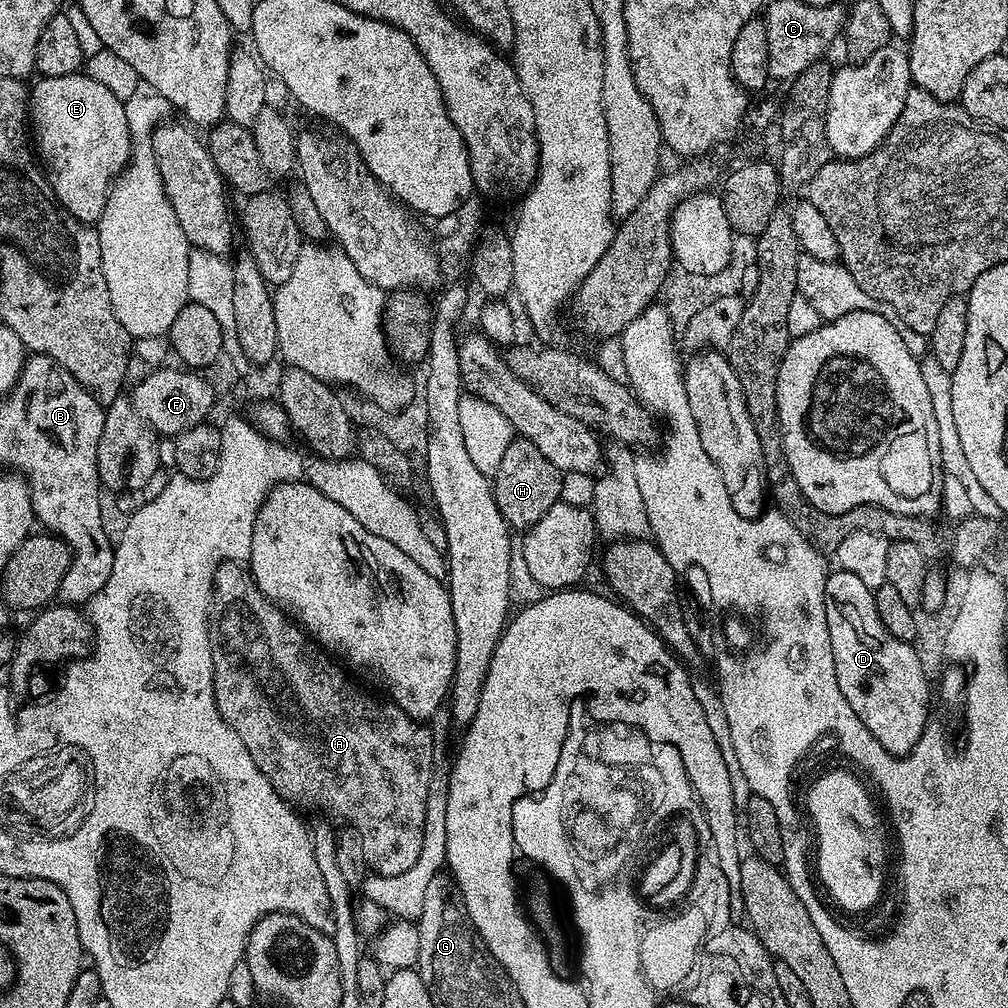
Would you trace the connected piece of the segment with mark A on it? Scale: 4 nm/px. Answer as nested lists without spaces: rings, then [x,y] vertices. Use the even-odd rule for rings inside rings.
[[[225,562],[216,569],[212,577],[212,602],[208,607],[208,637],[212,643],[212,661],[214,662],[214,698],[222,718],[242,738],[242,746],[250,750],[250,758],[254,758],[254,766],[266,774],[267,780],[278,795],[297,810],[304,808],[321,808],[329,817],[337,816],[347,827],[353,828],[362,838],[362,850],[373,873],[383,878],[403,874],[414,862],[422,849],[423,826],[426,821],[426,794],[430,784],[432,766],[432,729],[427,723],[412,720],[396,704],[387,699],[375,700],[368,692],[363,692],[356,684],[348,681],[345,669],[329,653],[323,651],[319,644],[276,605],[271,604],[258,590],[251,571],[243,563]]]

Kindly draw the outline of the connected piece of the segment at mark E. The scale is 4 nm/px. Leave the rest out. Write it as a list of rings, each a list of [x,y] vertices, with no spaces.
[[[83,71],[61,76],[40,76],[37,81],[30,88],[28,116],[34,148],[42,161],[48,184],[52,187],[56,200],[71,216],[84,224],[95,225],[106,206],[108,190],[112,187],[114,178],[124,171],[132,157],[132,135],[126,122],[124,101],[116,98],[110,90],[106,90],[101,83],[85,75]]]

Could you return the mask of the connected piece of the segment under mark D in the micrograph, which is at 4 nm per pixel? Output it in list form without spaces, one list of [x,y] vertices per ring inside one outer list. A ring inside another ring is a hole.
[[[829,571],[824,601],[838,690],[850,702],[850,710],[862,718],[862,726],[882,742],[885,750],[895,756],[908,755],[930,723],[928,676],[919,654],[909,641],[894,638],[882,626],[878,606],[874,606],[873,589],[867,588],[855,574]]]

